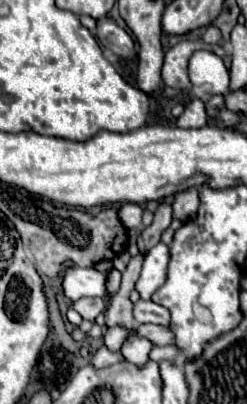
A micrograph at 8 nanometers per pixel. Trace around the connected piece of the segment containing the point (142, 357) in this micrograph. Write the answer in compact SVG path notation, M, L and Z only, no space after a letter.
M132 330L128 334L128 338L124 340L120 354L124 356L126 362L134 364L136 368L144 368L150 362L150 350L152 348L154 348L154 344L148 338L144 338L136 330Z

